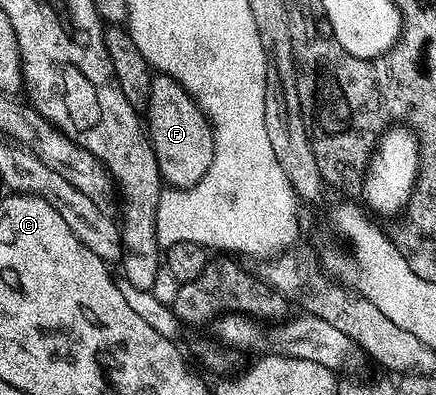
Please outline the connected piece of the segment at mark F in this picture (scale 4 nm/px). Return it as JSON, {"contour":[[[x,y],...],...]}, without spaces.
{"contour":[[[161,73],[154,75],[145,109],[145,129],[148,138],[151,139],[153,152],[157,156],[160,179],[168,187],[176,190],[189,190],[192,186],[196,186],[201,180],[201,176],[205,176],[205,172],[209,172],[209,164],[213,164],[215,152],[215,132],[211,128],[210,120],[203,113],[203,109],[195,103],[194,98],[184,86],[177,84],[177,80]]]}

